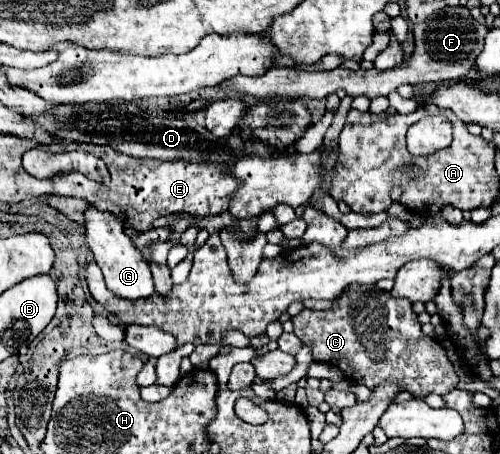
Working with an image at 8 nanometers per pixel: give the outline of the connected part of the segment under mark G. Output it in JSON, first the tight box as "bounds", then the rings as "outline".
{"bounds":[85,207,155,301],"outline":[[[89,207],[85,211],[85,221],[87,221],[85,223],[87,243],[93,251],[93,257],[95,257],[97,265],[101,267],[101,271],[105,275],[105,283],[107,283],[109,291],[113,291],[117,297],[123,297],[123,299],[129,299],[129,301],[151,297],[155,293],[155,287],[153,287],[153,277],[151,277],[149,263],[133,247],[131,237],[127,237],[125,231],[123,231],[123,225],[111,213],[99,211],[95,207]]]}

